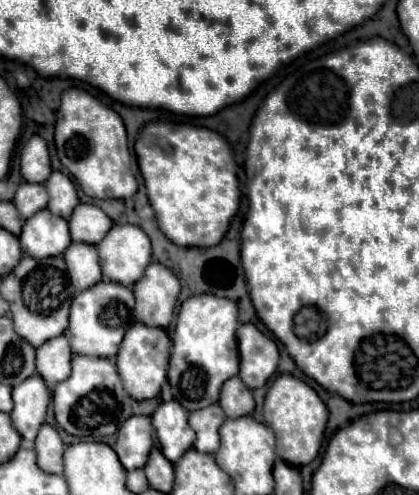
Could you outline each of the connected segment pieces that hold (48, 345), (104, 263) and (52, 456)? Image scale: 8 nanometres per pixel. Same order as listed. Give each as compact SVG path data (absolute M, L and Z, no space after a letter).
M57 336L57 340L47 340L41 348L37 348L37 372L49 388L69 378L71 348L65 336Z
M115 224L105 240L97 244L103 276L131 288L151 262L151 240L131 224Z
M43 424L41 432L35 438L35 452L37 452L37 464L43 472L49 474L63 474L63 442L59 438L59 432Z

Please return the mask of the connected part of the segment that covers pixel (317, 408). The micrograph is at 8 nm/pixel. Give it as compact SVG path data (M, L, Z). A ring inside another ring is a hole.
M291 374L277 376L265 396L263 416L265 416L265 424L271 426L275 432L277 454L287 464L305 466L319 454L329 410L323 404L323 400L317 396L317 392L311 386L307 386L303 380L293 378Z

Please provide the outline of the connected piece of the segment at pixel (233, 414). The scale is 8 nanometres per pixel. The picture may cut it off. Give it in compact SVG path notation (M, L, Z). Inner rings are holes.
M231 378L221 388L221 400L219 400L223 412L227 418L241 418L249 416L255 410L255 400L249 388L241 382L241 378Z

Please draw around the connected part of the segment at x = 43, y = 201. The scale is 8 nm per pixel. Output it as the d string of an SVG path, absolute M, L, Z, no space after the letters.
M29 182L21 184L15 192L15 198L13 198L13 204L21 212L23 218L33 216L41 208L47 208L47 202L49 202L49 196L45 192L45 186L43 184L29 184Z

